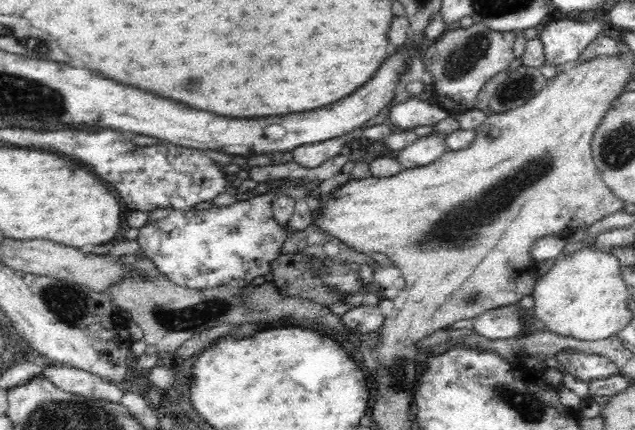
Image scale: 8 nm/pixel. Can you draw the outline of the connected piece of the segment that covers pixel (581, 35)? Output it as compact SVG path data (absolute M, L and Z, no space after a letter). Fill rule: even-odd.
M598 17L576 20L564 18L539 28L538 38L544 46L546 61L557 67L576 64L580 54L602 33L604 23Z

